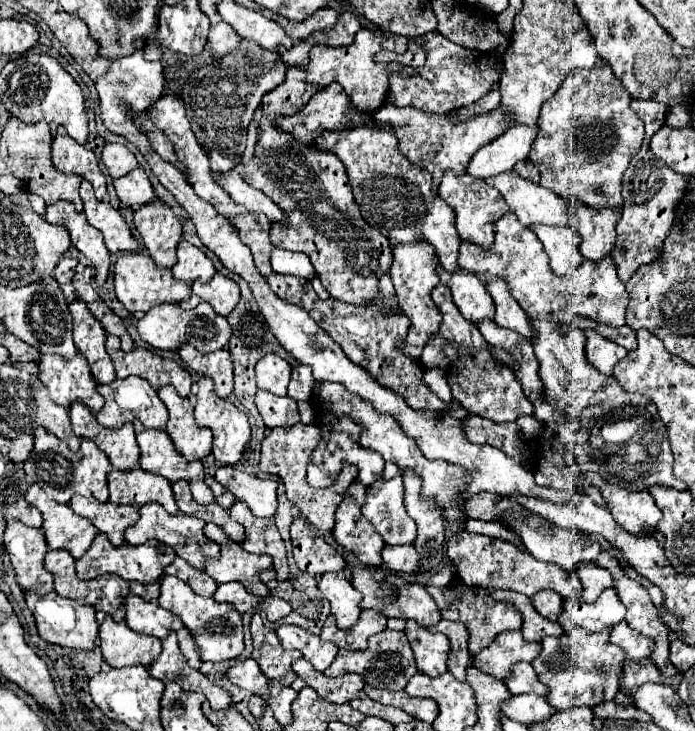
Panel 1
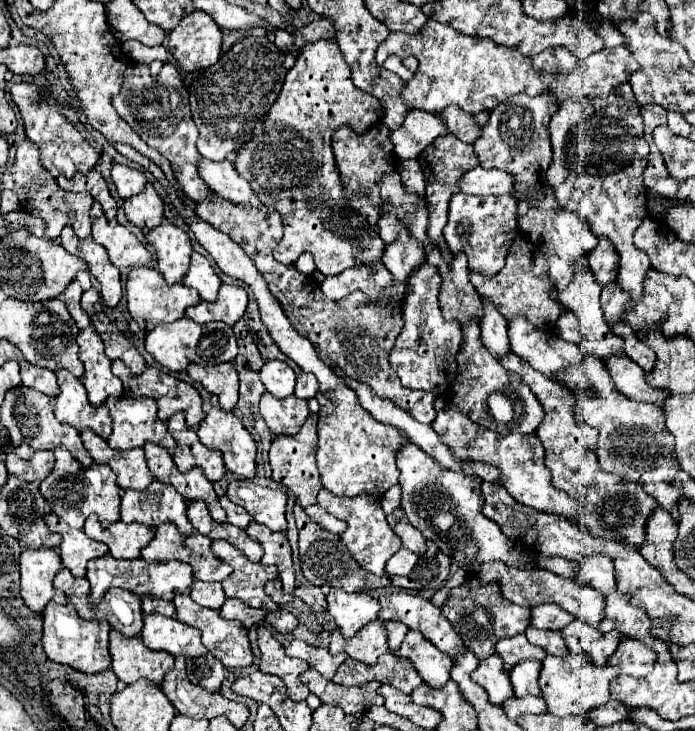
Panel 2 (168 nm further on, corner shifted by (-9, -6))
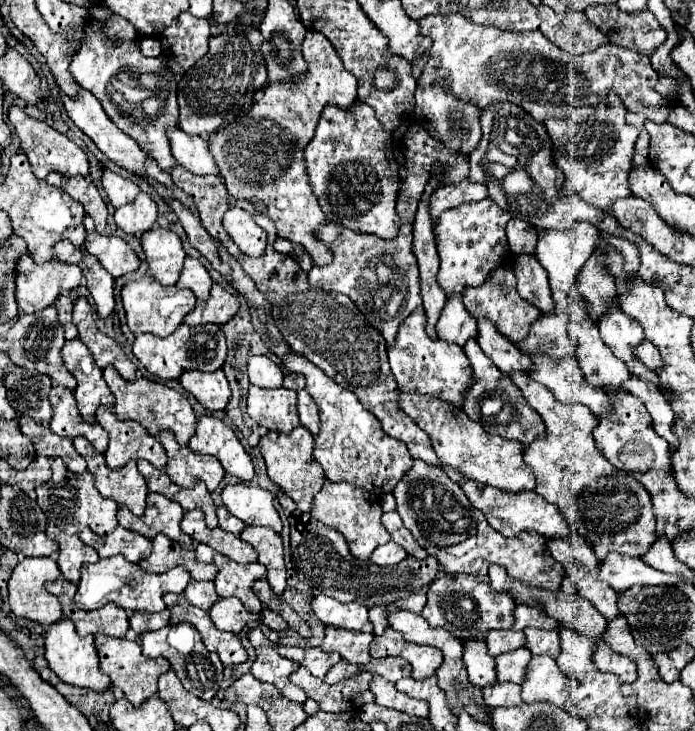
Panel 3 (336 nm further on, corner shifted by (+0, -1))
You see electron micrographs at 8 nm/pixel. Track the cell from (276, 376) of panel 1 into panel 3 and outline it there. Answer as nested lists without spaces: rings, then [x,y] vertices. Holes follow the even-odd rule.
[[[249,357],[249,381],[257,387],[281,387],[283,383],[283,371],[277,363],[273,363],[269,357]]]

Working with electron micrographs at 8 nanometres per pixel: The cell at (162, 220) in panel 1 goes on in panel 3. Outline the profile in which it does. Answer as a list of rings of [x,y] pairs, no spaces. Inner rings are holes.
[[[153,227],[141,237],[141,247],[151,275],[163,285],[175,285],[185,259],[181,239],[169,229]]]

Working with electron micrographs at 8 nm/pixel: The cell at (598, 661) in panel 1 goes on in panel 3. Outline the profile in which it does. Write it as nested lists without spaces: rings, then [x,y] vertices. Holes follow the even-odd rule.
[[[533,657],[525,669],[525,681],[521,683],[521,699],[523,703],[531,701],[551,701],[557,707],[565,705],[569,691],[575,689],[577,683],[565,679],[565,673],[559,671],[555,659]]]

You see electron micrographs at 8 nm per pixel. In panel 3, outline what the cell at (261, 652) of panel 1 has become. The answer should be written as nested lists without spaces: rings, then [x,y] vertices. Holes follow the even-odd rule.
[[[251,629],[249,641],[257,651],[257,659],[251,665],[251,675],[263,683],[273,683],[283,697],[295,703],[305,703],[305,691],[289,681],[289,675],[299,669],[299,663],[283,659],[277,653],[277,647],[261,633],[261,629]]]

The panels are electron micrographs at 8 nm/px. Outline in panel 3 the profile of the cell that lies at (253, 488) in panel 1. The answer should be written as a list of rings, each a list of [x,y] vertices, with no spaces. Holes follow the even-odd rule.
[[[235,483],[227,485],[221,497],[227,511],[245,525],[263,525],[281,533],[281,517],[273,507],[273,495],[267,489],[249,483]]]

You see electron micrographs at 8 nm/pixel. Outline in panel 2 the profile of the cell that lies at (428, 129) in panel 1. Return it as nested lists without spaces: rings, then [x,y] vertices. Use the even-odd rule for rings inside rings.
[[[448,134],[448,136],[440,136],[436,138],[430,146],[426,146],[418,158],[420,166],[422,166],[422,172],[426,176],[426,200],[430,204],[430,224],[428,224],[428,232],[430,232],[430,238],[434,240],[434,244],[438,244],[446,256],[450,256],[450,250],[446,246],[446,240],[444,240],[444,234],[442,234],[442,228],[446,226],[446,220],[448,220],[448,202],[452,198],[452,194],[460,192],[458,188],[458,180],[472,168],[478,166],[478,156],[474,152],[474,144],[470,142],[462,142],[458,140],[456,136]]]

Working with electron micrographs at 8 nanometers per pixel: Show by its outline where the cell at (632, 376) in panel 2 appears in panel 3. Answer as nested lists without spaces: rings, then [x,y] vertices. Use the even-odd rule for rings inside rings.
[[[627,379],[625,381],[625,391],[635,395],[645,405],[645,409],[651,415],[653,429],[657,431],[657,435],[667,439],[669,453],[673,455],[679,447],[679,441],[673,433],[673,425],[675,425],[677,417],[675,417],[671,405],[669,405],[669,401],[655,387],[649,387],[649,383],[641,383],[641,379]]]

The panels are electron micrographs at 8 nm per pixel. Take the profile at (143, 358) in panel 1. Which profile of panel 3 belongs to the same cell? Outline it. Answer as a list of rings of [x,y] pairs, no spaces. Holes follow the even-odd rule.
[[[105,367],[103,375],[105,375],[105,383],[107,383],[109,391],[115,397],[115,415],[117,415],[117,419],[137,421],[153,437],[157,437],[161,431],[173,431],[179,445],[187,445],[191,441],[191,437],[195,435],[197,417],[195,417],[195,413],[193,413],[193,409],[191,409],[185,395],[177,393],[175,389],[169,389],[163,383],[149,381],[149,379],[143,379],[143,377],[129,383],[129,381],[121,379],[121,375],[117,375],[117,371],[113,367]]]

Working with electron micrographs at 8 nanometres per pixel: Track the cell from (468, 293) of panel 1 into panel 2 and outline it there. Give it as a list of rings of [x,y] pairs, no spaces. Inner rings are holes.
[[[482,298],[480,336],[482,336],[482,344],[490,350],[494,358],[500,358],[502,354],[510,352],[506,330],[508,330],[506,318],[502,318],[498,308],[488,298]]]

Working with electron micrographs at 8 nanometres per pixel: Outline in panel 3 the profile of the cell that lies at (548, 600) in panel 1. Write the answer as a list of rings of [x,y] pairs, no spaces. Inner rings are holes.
[[[517,605],[513,611],[513,617],[515,617],[513,629],[527,629],[527,627],[557,629],[557,621],[553,617],[547,617],[541,609],[535,609],[529,605]]]

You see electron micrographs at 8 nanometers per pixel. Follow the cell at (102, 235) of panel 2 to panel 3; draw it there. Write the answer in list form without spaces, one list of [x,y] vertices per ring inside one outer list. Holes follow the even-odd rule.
[[[85,217],[85,229],[87,229],[85,251],[91,253],[109,271],[113,279],[119,279],[139,269],[139,259],[135,251],[123,239],[113,235],[111,237],[97,235],[93,229],[93,219],[89,217]]]

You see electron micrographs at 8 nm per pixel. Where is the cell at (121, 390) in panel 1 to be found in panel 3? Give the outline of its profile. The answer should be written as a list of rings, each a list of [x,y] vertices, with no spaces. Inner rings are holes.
[[[107,407],[97,409],[97,423],[109,435],[109,449],[105,453],[105,461],[111,469],[121,469],[129,459],[147,459],[155,469],[165,469],[165,449],[139,423],[119,421],[115,413]]]

